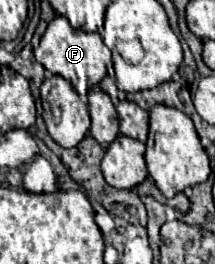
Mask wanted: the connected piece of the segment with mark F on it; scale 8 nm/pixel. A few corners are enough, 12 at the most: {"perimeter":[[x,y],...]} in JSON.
{"perimeter":[[48,24],[34,56],[82,100],[106,76],[100,34]]}

